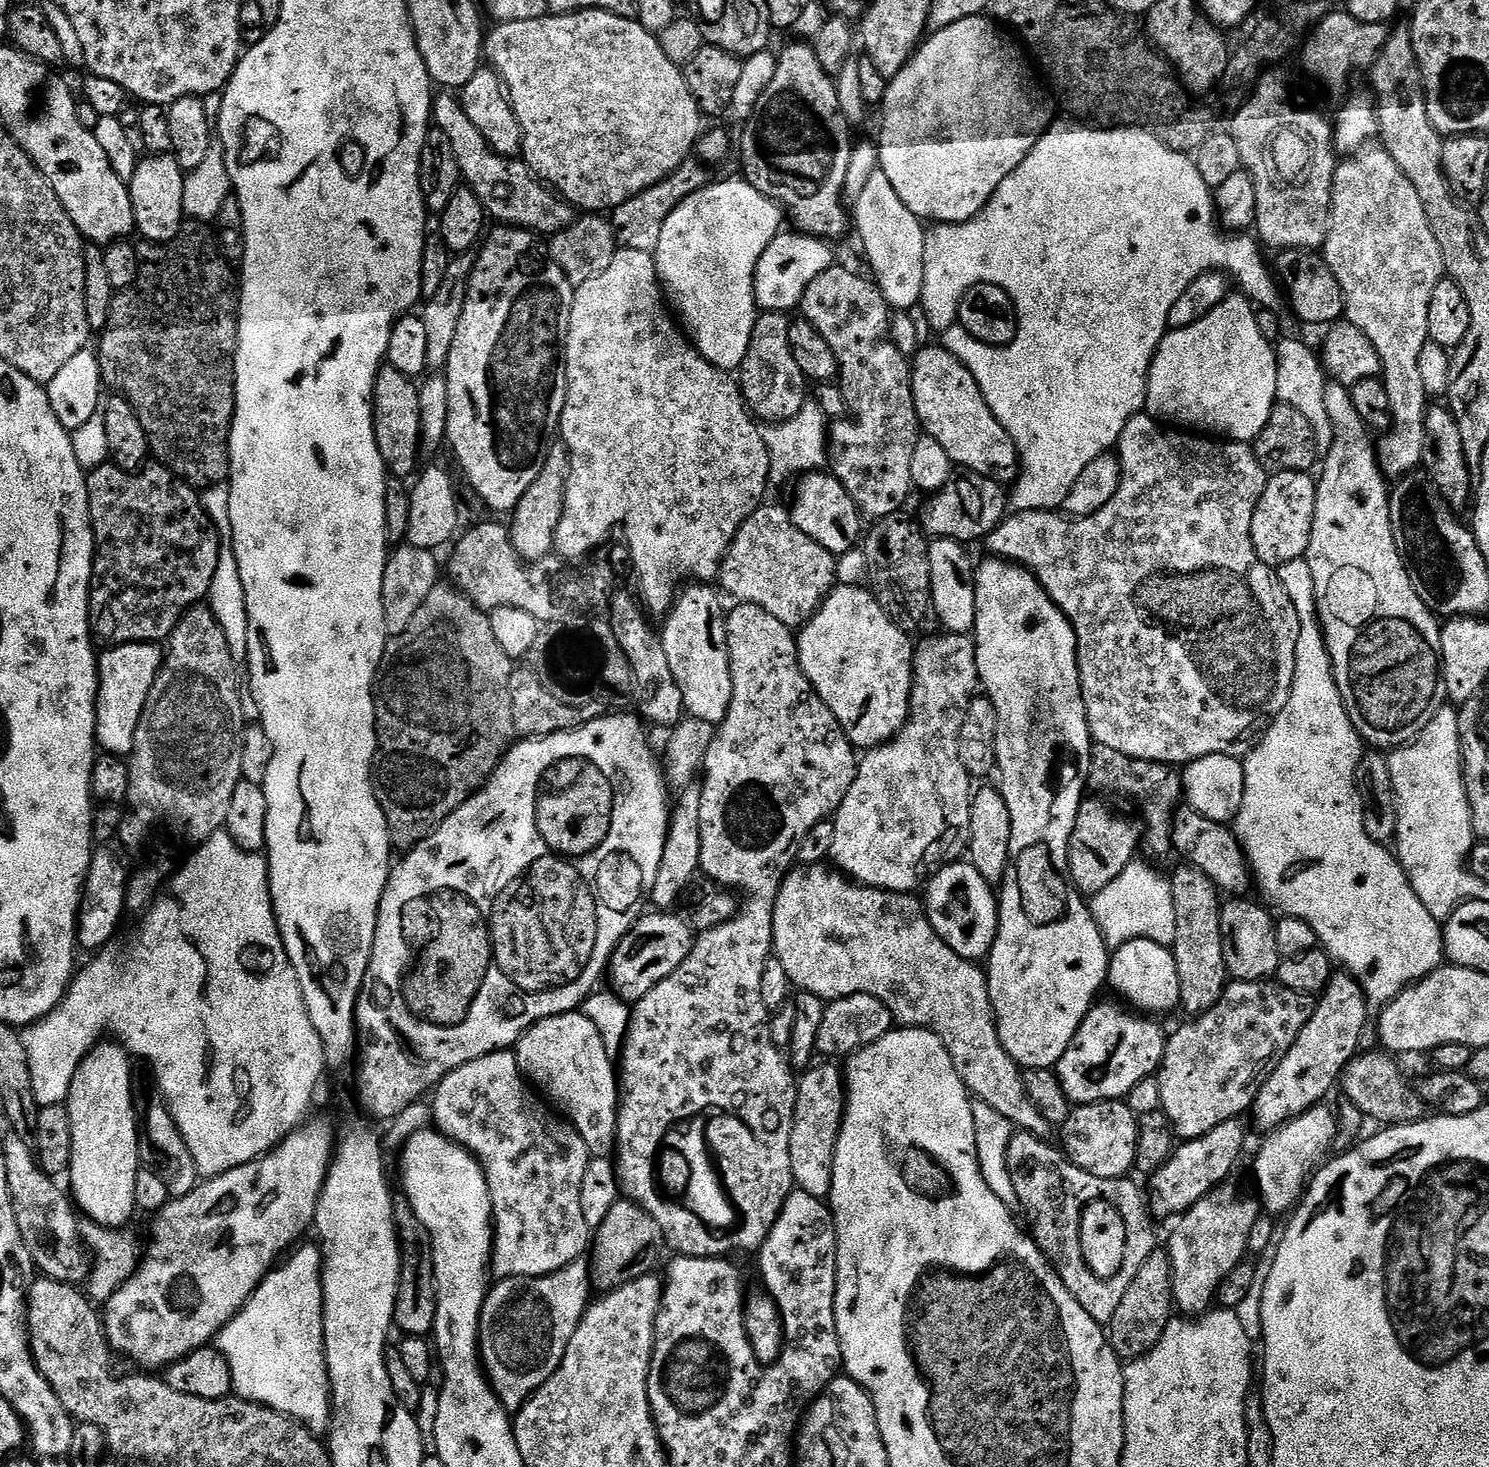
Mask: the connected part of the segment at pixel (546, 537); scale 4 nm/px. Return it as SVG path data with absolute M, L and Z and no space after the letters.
M562 442L553 443L550 454L546 458L546 466L542 466L542 474L530 482L530 490L522 494L518 506L510 513L510 531L512 545L520 559L525 562L544 560L553 555L556 547L556 531L558 522L562 520L562 510L566 502L566 486L570 478L570 454L568 447Z

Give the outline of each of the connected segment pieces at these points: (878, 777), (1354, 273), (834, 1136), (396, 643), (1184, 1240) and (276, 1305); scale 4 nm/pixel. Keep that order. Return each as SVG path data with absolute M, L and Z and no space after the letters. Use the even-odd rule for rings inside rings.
M956 632L939 635L915 645L912 657L912 701L904 729L888 743L863 753L854 782L850 790L846 790L842 806L838 806L831 819L834 826L831 863L856 883L868 888L881 888L884 892L915 893L920 884L920 871L939 840L944 840L944 852L949 861L959 861L968 850L974 780L953 752L962 722L966 722L966 714L977 691L975 688L978 688L976 641L971 635L960 636ZM939 756L948 756L944 764L936 761Z
M1369 147L1367 150L1361 150L1349 155L1347 158L1341 159L1337 163L1334 182L1332 183L1332 212L1328 216L1328 233L1324 239L1322 255L1324 261L1330 266L1334 278L1338 278L1338 286L1342 286L1344 316L1351 324L1358 326L1358 330L1362 330L1362 334L1366 334L1366 338L1370 338L1370 342L1374 342L1374 350L1378 350L1380 355L1382 376L1388 386L1390 406L1392 407L1392 427L1383 433L1378 440L1378 463L1380 470L1388 478L1399 478L1409 475L1421 467L1424 458L1424 423L1426 422L1426 414L1430 407L1428 391L1426 386L1422 384L1422 370L1418 370L1422 346L1429 343L1428 315L1430 314L1430 294L1434 294L1434 286L1438 286L1438 282L1445 279L1446 273L1444 271L1444 263L1442 262L1442 250L1438 246L1438 238L1434 238L1434 230L1430 230L1430 222L1426 218L1426 210L1422 206L1420 199L1414 195L1410 186L1410 178L1406 178L1406 174L1402 174L1402 170L1398 170L1398 162L1394 162L1394 158L1390 158L1390 154L1384 151L1383 147Z
M820 1062L807 1069L799 1077L796 1085L796 1105L794 1106L794 1126L790 1130L790 1166L795 1187L806 1194L821 1198L832 1195L832 1163L836 1153L836 1143L840 1137L840 1127L844 1121L846 1103L846 1076L835 1068L835 1063Z
M437 586L430 590L430 598L422 602L418 614L410 621L410 626L402 630L402 634L391 637L384 647L384 657L380 663L380 671L376 673L374 699L376 702L376 753L372 759L372 789L376 791L378 802L388 819L388 831L392 833L392 842L397 849L411 850L415 844L422 843L443 820L458 806L462 806L476 792L484 787L485 782L494 774L497 766L504 761L504 756L517 739L514 726L514 714L510 706L510 678L514 661L498 646L498 638L494 638L494 626L490 626L490 615L476 608L470 598L466 598L455 586Z
M1229 1186L1221 1187L1219 1190L1211 1192L1209 1196L1203 1196L1193 1208L1188 1209L1187 1212L1183 1213L1175 1221L1176 1224L1172 1228L1172 1233L1168 1236L1168 1245L1166 1245L1166 1251L1168 1253L1168 1261L1170 1262L1170 1266L1172 1267L1172 1299L1174 1301L1175 1307L1177 1309L1180 1308L1185 1317L1195 1318L1211 1309L1213 1307L1214 1301L1216 1299L1216 1291L1218 1290L1218 1286L1224 1281L1226 1278L1226 1274L1230 1274L1230 1270L1234 1270L1234 1266L1238 1266L1245 1259L1244 1251L1248 1248L1248 1235L1252 1232L1252 1227L1256 1224L1256 1208L1258 1212L1258 1204L1255 1199L1252 1200L1243 1200L1242 1197L1239 1196L1238 1193L1235 1192L1234 1189L1228 1188Z
M304 1248L293 1260L277 1263L214 1344L230 1366L232 1386L239 1399L273 1408L312 1433L324 1434L332 1418L332 1393L324 1357L322 1264L311 1256L313 1249Z

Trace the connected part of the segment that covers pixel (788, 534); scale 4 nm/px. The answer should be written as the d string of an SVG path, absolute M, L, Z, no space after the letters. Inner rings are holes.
M765 502L742 522L724 556L718 584L733 596L733 601L762 606L766 614L774 614L778 622L796 630L807 624L828 593L837 587L836 564L837 557L830 550L818 546L816 540L794 526L792 513L785 505L783 508Z

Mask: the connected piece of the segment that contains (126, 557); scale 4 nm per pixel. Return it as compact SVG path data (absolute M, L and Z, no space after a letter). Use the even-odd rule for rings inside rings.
M159 462L149 463L139 472L124 472L117 464L107 463L91 469L88 478L88 505L92 519L92 533L96 539L96 555L92 557L92 587L88 594L88 619L92 625L92 634L97 641L105 640L105 645L117 644L150 644L167 641L180 621L191 608L207 601L208 591L214 582L214 570L218 568L218 554L220 553L220 539L212 520L206 514L201 497L197 489L176 477L169 468Z

